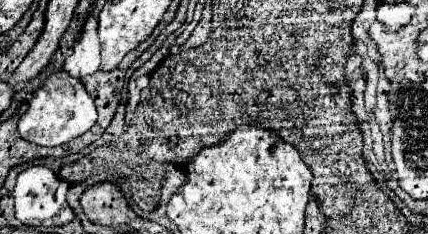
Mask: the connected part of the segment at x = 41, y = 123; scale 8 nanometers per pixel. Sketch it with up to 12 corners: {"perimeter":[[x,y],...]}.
{"perimeter":[[59,71],[33,93],[19,135],[57,147],[83,135],[97,109]]}

